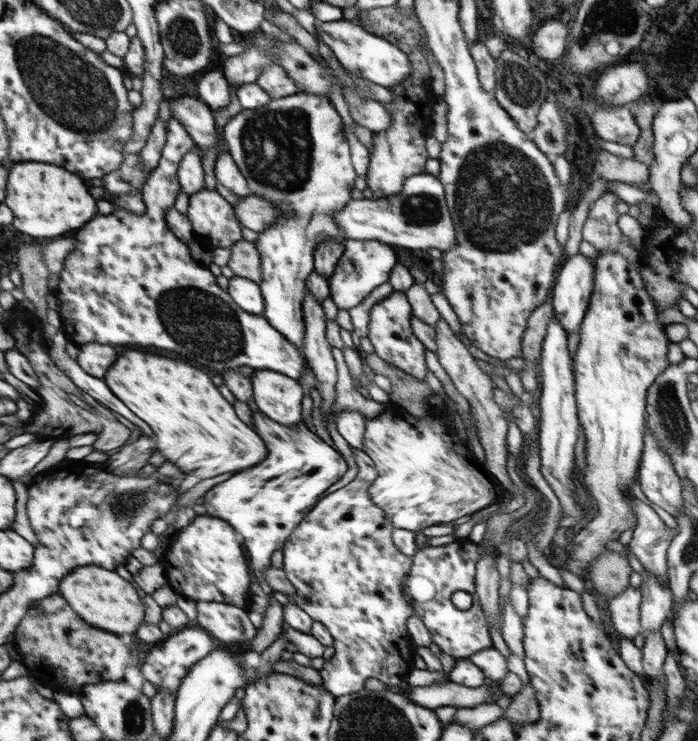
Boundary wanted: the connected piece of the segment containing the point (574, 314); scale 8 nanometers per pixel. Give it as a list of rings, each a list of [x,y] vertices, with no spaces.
[[[577,253],[557,273],[550,297],[552,312],[565,332],[579,332],[593,291],[593,260]]]

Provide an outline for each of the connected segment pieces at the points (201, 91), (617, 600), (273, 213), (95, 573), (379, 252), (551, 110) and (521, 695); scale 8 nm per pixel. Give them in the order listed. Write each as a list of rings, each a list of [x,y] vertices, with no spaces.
[[[221,67],[211,68],[197,81],[197,94],[212,111],[229,104],[229,86]]]
[[[629,585],[629,588],[607,600],[609,620],[619,637],[631,640],[642,632],[639,628],[641,599],[642,592],[639,592],[639,587]]]
[[[252,195],[237,197],[237,204],[233,209],[236,210],[237,220],[245,225],[245,228],[257,233],[273,224],[283,214],[275,205]]]
[[[97,566],[77,568],[77,572],[71,572],[71,576],[67,576],[61,582],[61,594],[69,600],[69,604],[73,604],[77,614],[89,620],[89,624],[97,628],[105,628],[115,634],[134,636],[137,628],[145,620],[145,604],[137,588],[117,572],[109,572],[105,568],[97,568]]]
[[[344,239],[342,255],[339,257],[333,275],[327,281],[329,297],[339,310],[349,310],[357,306],[377,286],[387,282],[389,272],[395,264],[395,252],[392,245],[378,240],[349,240]]]
[[[551,98],[541,103],[539,107],[531,140],[535,142],[536,148],[541,153],[551,158],[561,155],[565,150],[565,126],[559,118],[555,104],[551,104]]]
[[[529,681],[525,687],[510,697],[507,708],[500,718],[517,724],[531,724],[538,719],[538,704]]]

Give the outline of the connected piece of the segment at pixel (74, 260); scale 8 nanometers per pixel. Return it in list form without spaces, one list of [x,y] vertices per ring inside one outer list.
[[[171,115],[167,123],[167,144],[163,148],[163,155],[161,158],[161,163],[159,167],[153,170],[149,180],[147,180],[145,186],[142,188],[144,193],[144,202],[146,203],[147,211],[145,215],[135,215],[134,213],[128,213],[127,210],[117,208],[113,210],[110,215],[107,216],[97,216],[93,218],[85,230],[81,228],[81,232],[77,232],[75,240],[75,248],[69,252],[67,258],[64,260],[64,265],[62,268],[61,284],[57,289],[56,295],[59,300],[59,316],[62,320],[61,330],[67,335],[68,340],[76,343],[79,346],[84,344],[89,344],[93,342],[99,342],[101,344],[113,344],[113,346],[133,346],[133,344],[141,344],[141,346],[155,346],[155,348],[165,348],[165,350],[173,350],[173,352],[179,352],[181,358],[197,368],[211,368],[211,370],[227,370],[236,369],[239,366],[249,366],[249,368],[256,370],[266,370],[273,371],[278,373],[284,373],[285,376],[292,377],[293,380],[298,381],[298,378],[302,375],[304,370],[305,358],[301,354],[296,345],[292,342],[289,342],[285,337],[282,336],[280,332],[277,332],[276,328],[273,328],[272,325],[268,323],[268,320],[265,320],[265,317],[261,315],[254,315],[253,313],[245,312],[244,309],[239,308],[235,301],[228,295],[228,292],[221,290],[215,280],[213,280],[213,274],[207,270],[207,266],[199,264],[195,261],[195,258],[191,256],[189,252],[189,246],[187,243],[180,239],[172,231],[172,228],[168,223],[168,209],[175,206],[175,200],[179,198],[179,190],[182,190],[181,184],[179,183],[178,171],[183,162],[183,158],[195,148],[196,143],[193,140],[193,137],[189,135],[187,129],[180,123],[178,118],[175,118]]]

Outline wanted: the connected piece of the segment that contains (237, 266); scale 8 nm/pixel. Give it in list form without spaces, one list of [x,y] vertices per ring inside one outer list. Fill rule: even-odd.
[[[238,240],[229,250],[230,257],[226,265],[233,275],[259,284],[263,273],[257,246],[253,242]]]

